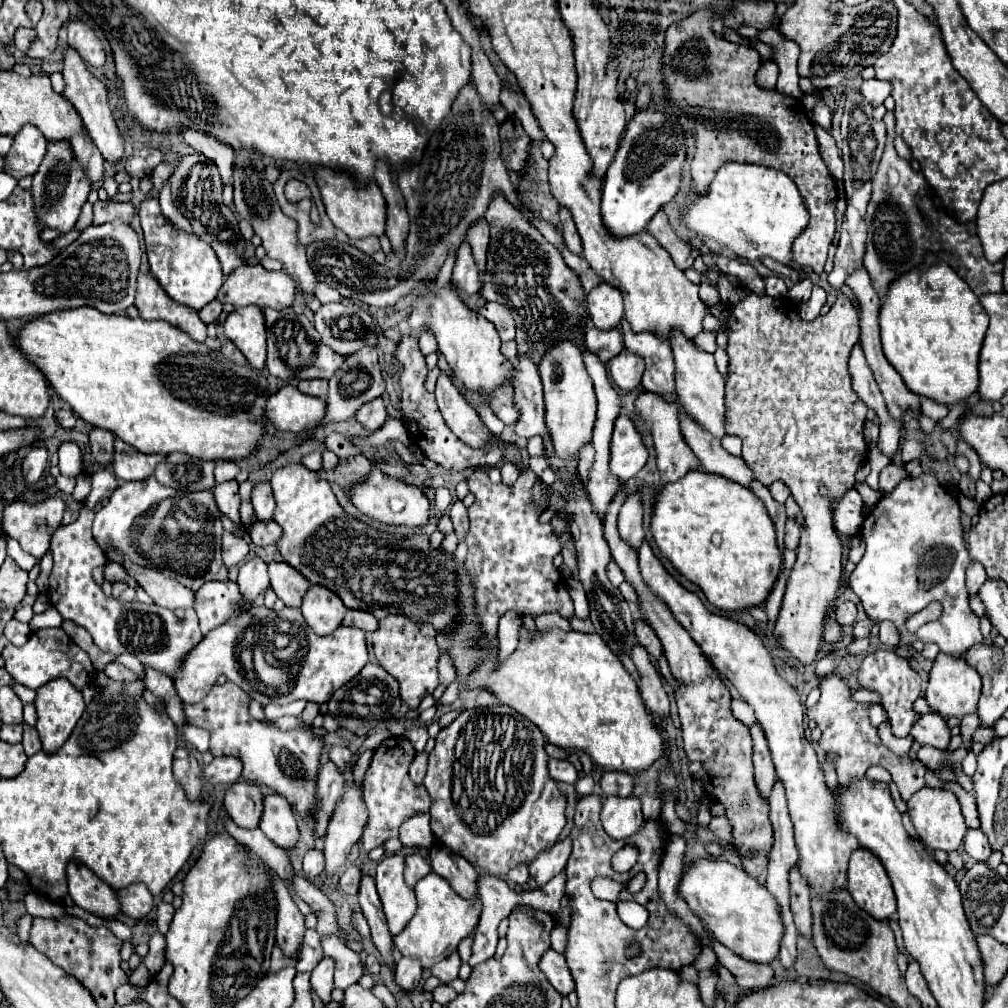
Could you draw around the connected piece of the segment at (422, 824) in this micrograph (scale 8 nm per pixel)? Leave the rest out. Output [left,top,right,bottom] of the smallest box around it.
[400,814,434,848]

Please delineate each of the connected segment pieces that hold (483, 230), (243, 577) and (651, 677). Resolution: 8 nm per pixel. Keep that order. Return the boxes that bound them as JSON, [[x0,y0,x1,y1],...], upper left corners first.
[[466,218,488,276],[236,558,268,604],[632,646,670,720]]

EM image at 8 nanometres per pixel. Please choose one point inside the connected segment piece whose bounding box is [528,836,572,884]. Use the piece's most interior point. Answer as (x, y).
(548, 863)

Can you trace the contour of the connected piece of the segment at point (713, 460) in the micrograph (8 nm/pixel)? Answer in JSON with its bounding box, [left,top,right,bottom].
[678,410,754,486]

